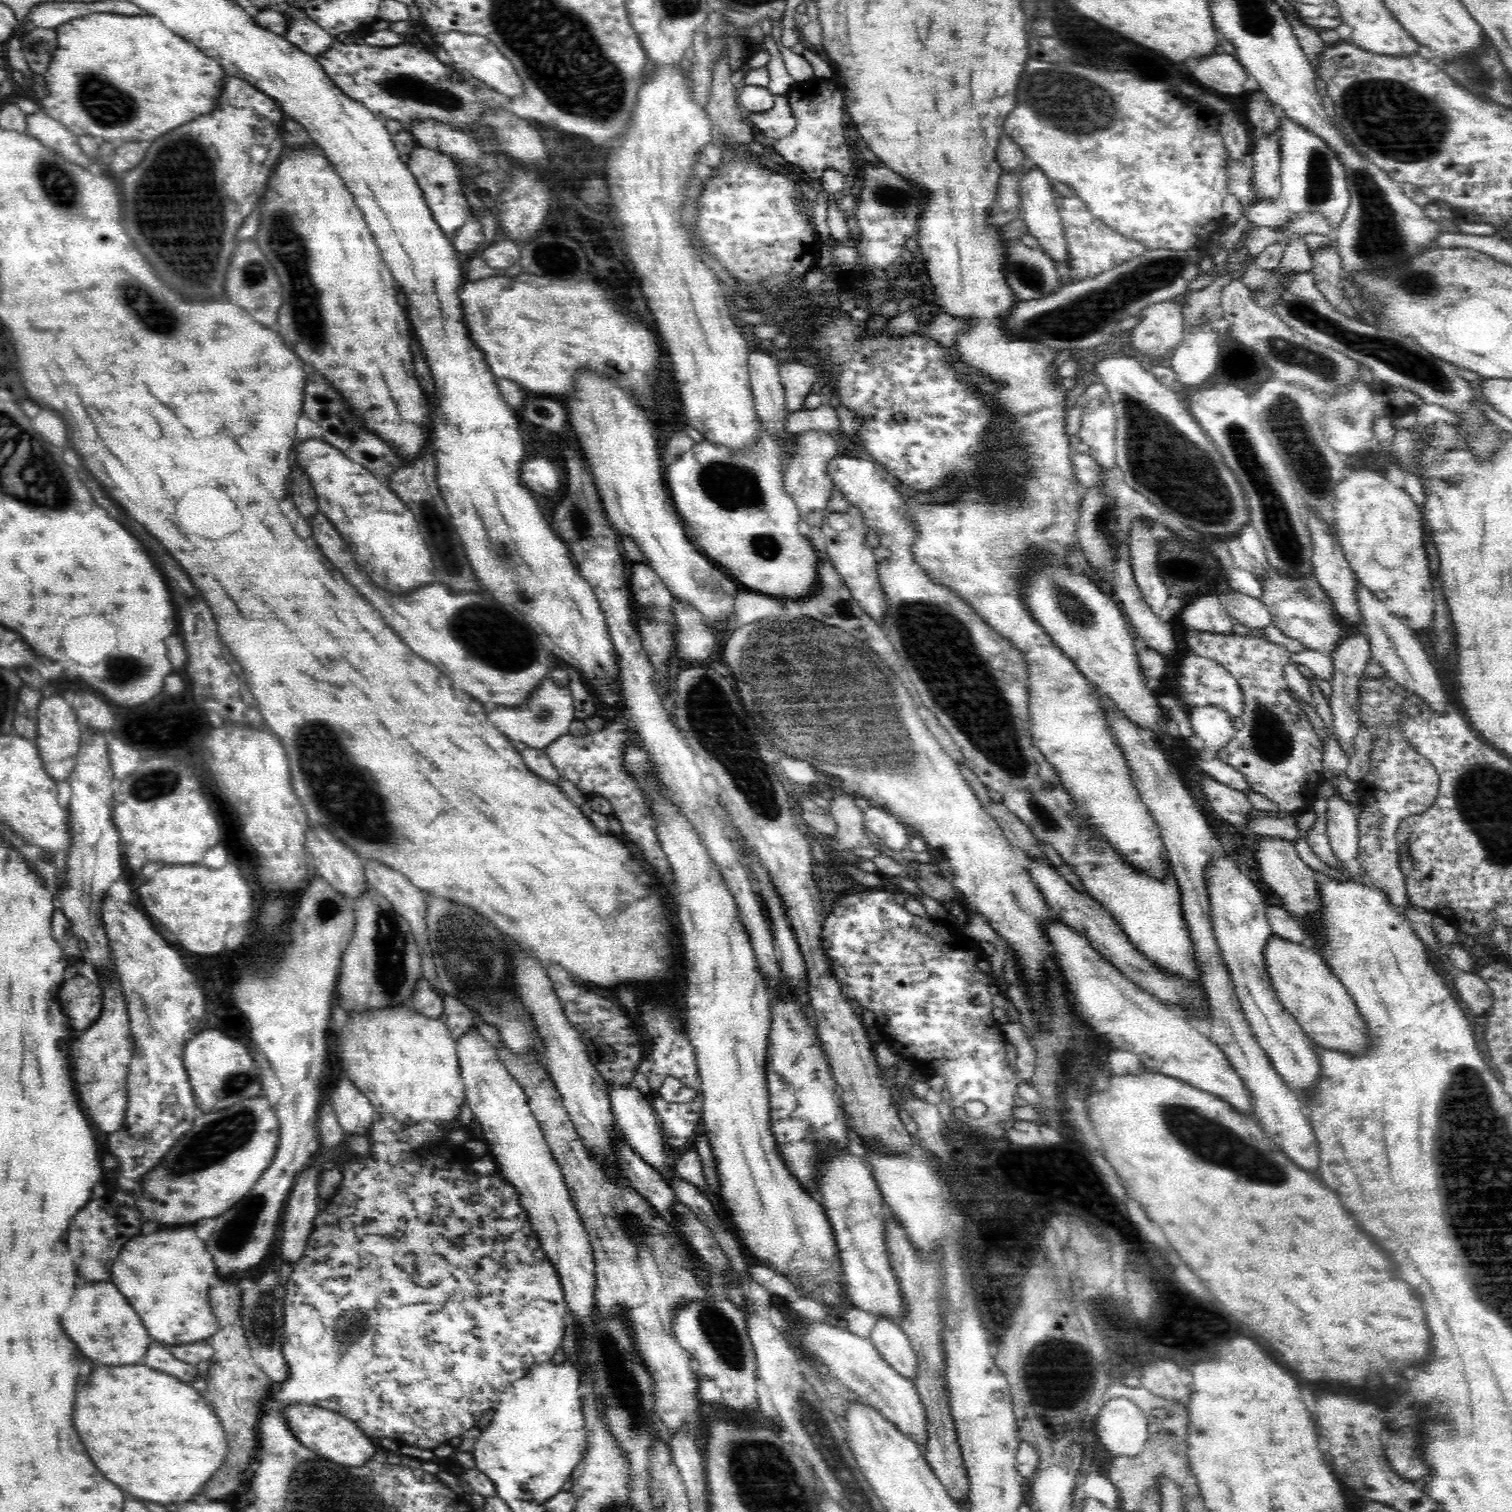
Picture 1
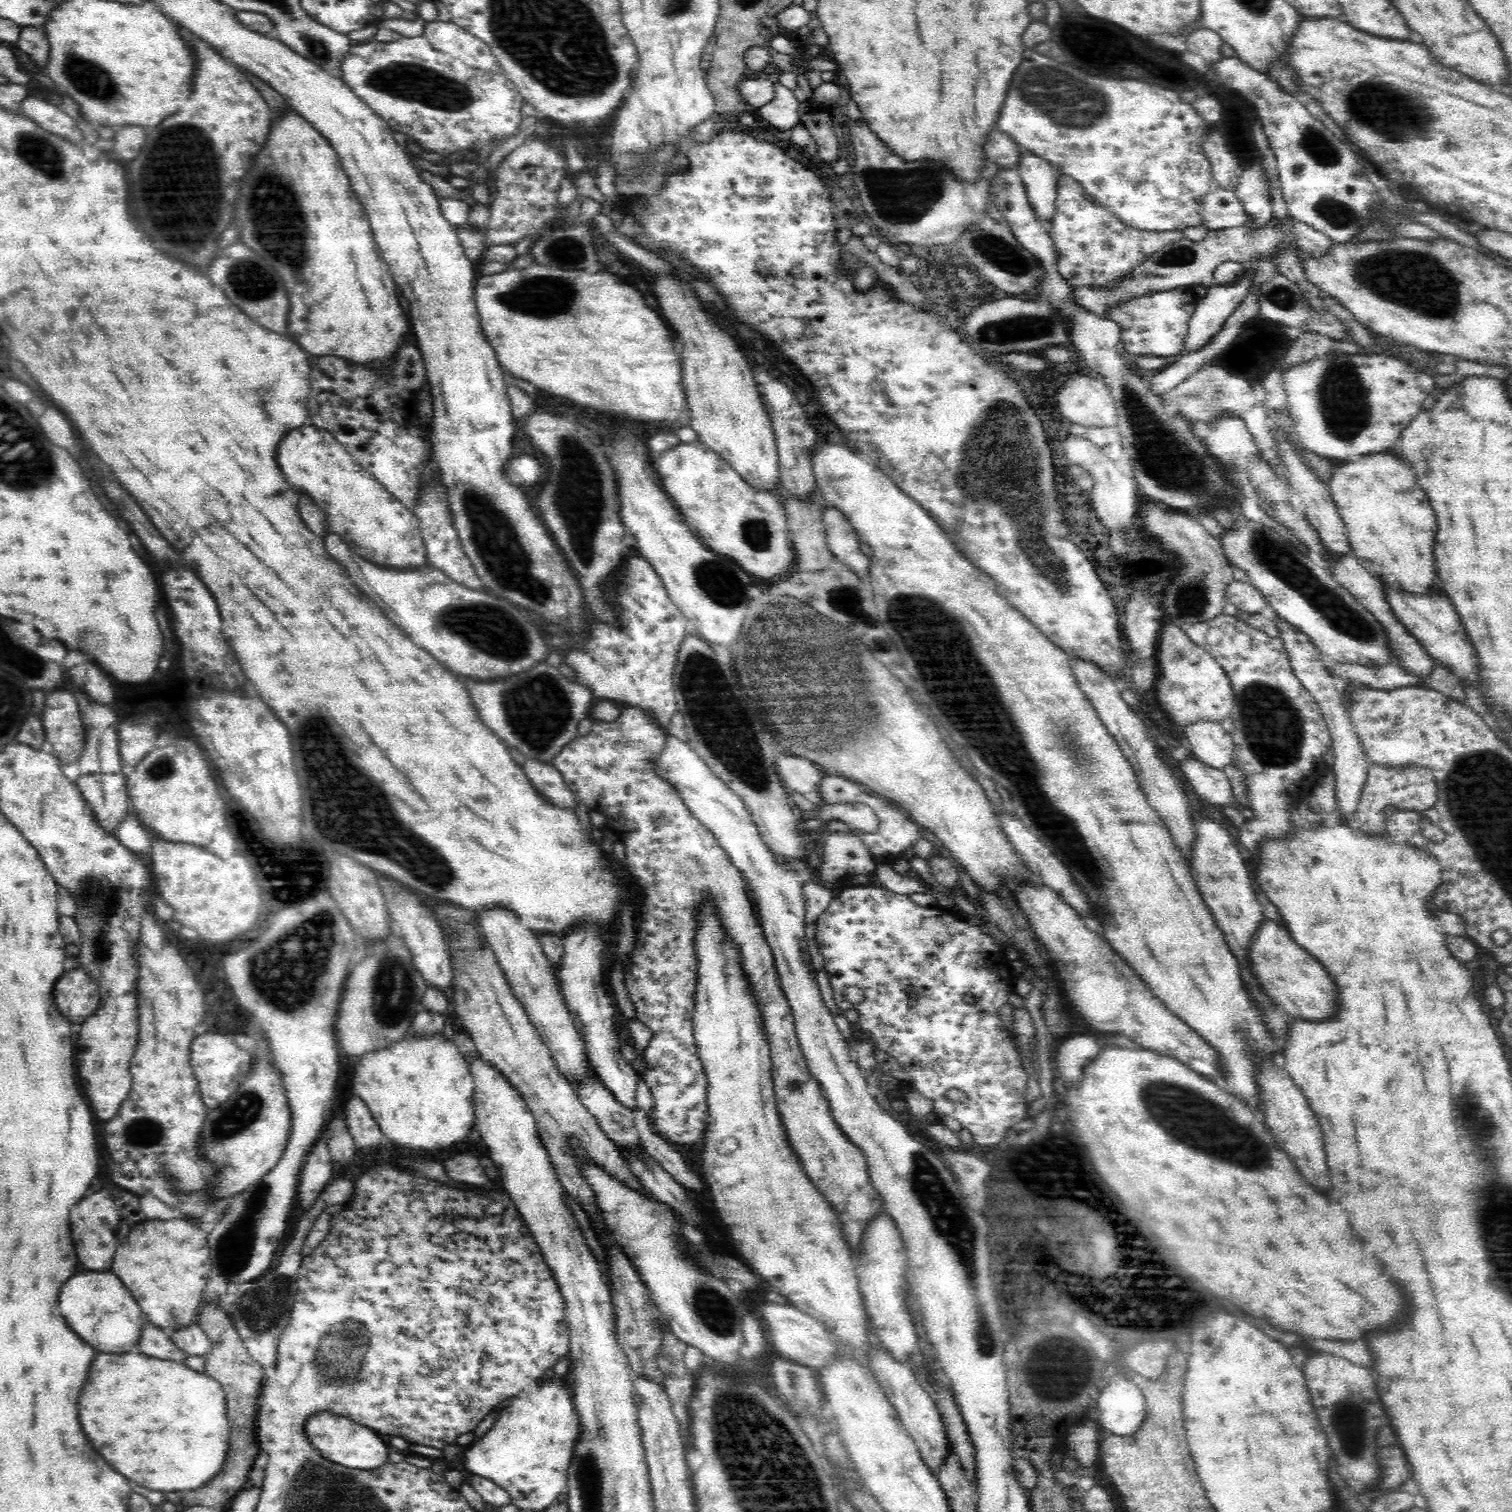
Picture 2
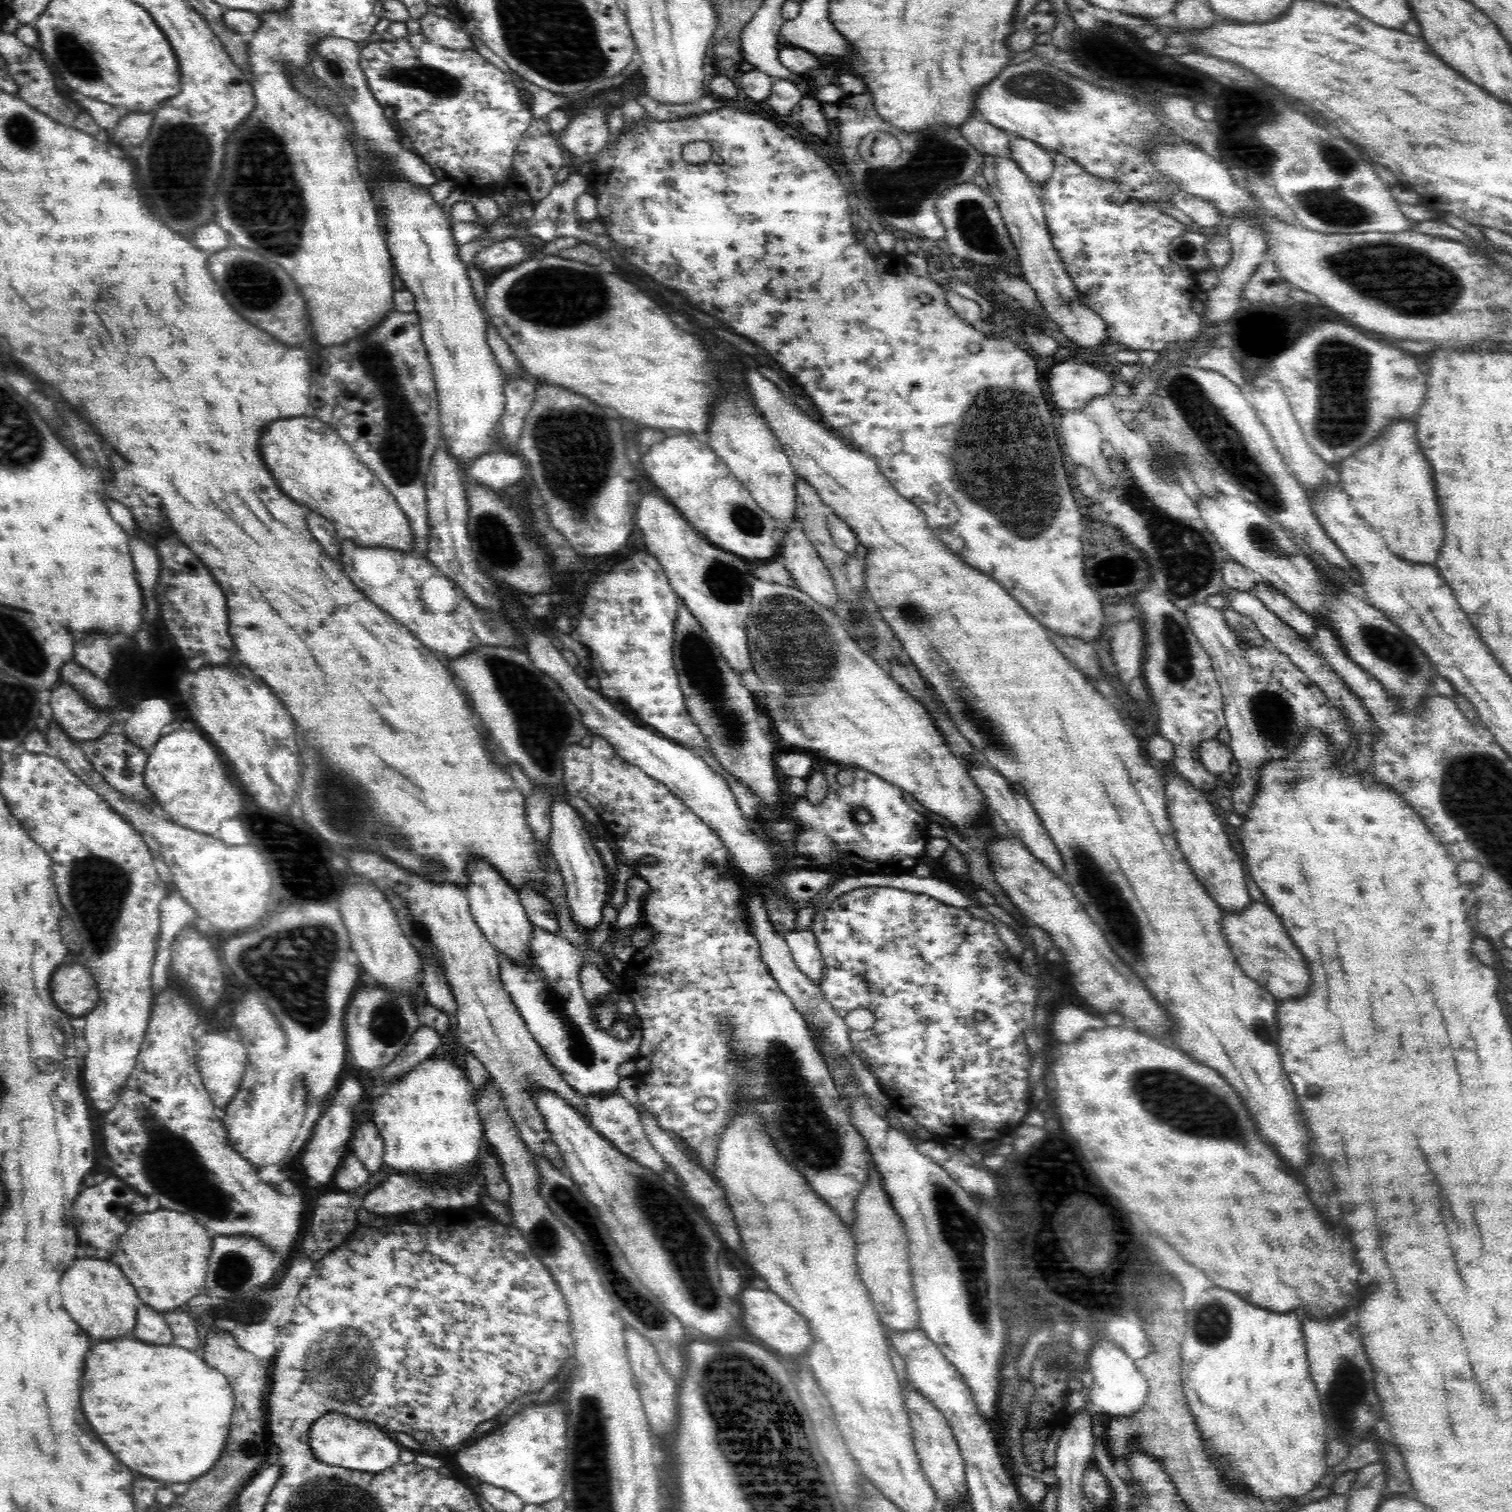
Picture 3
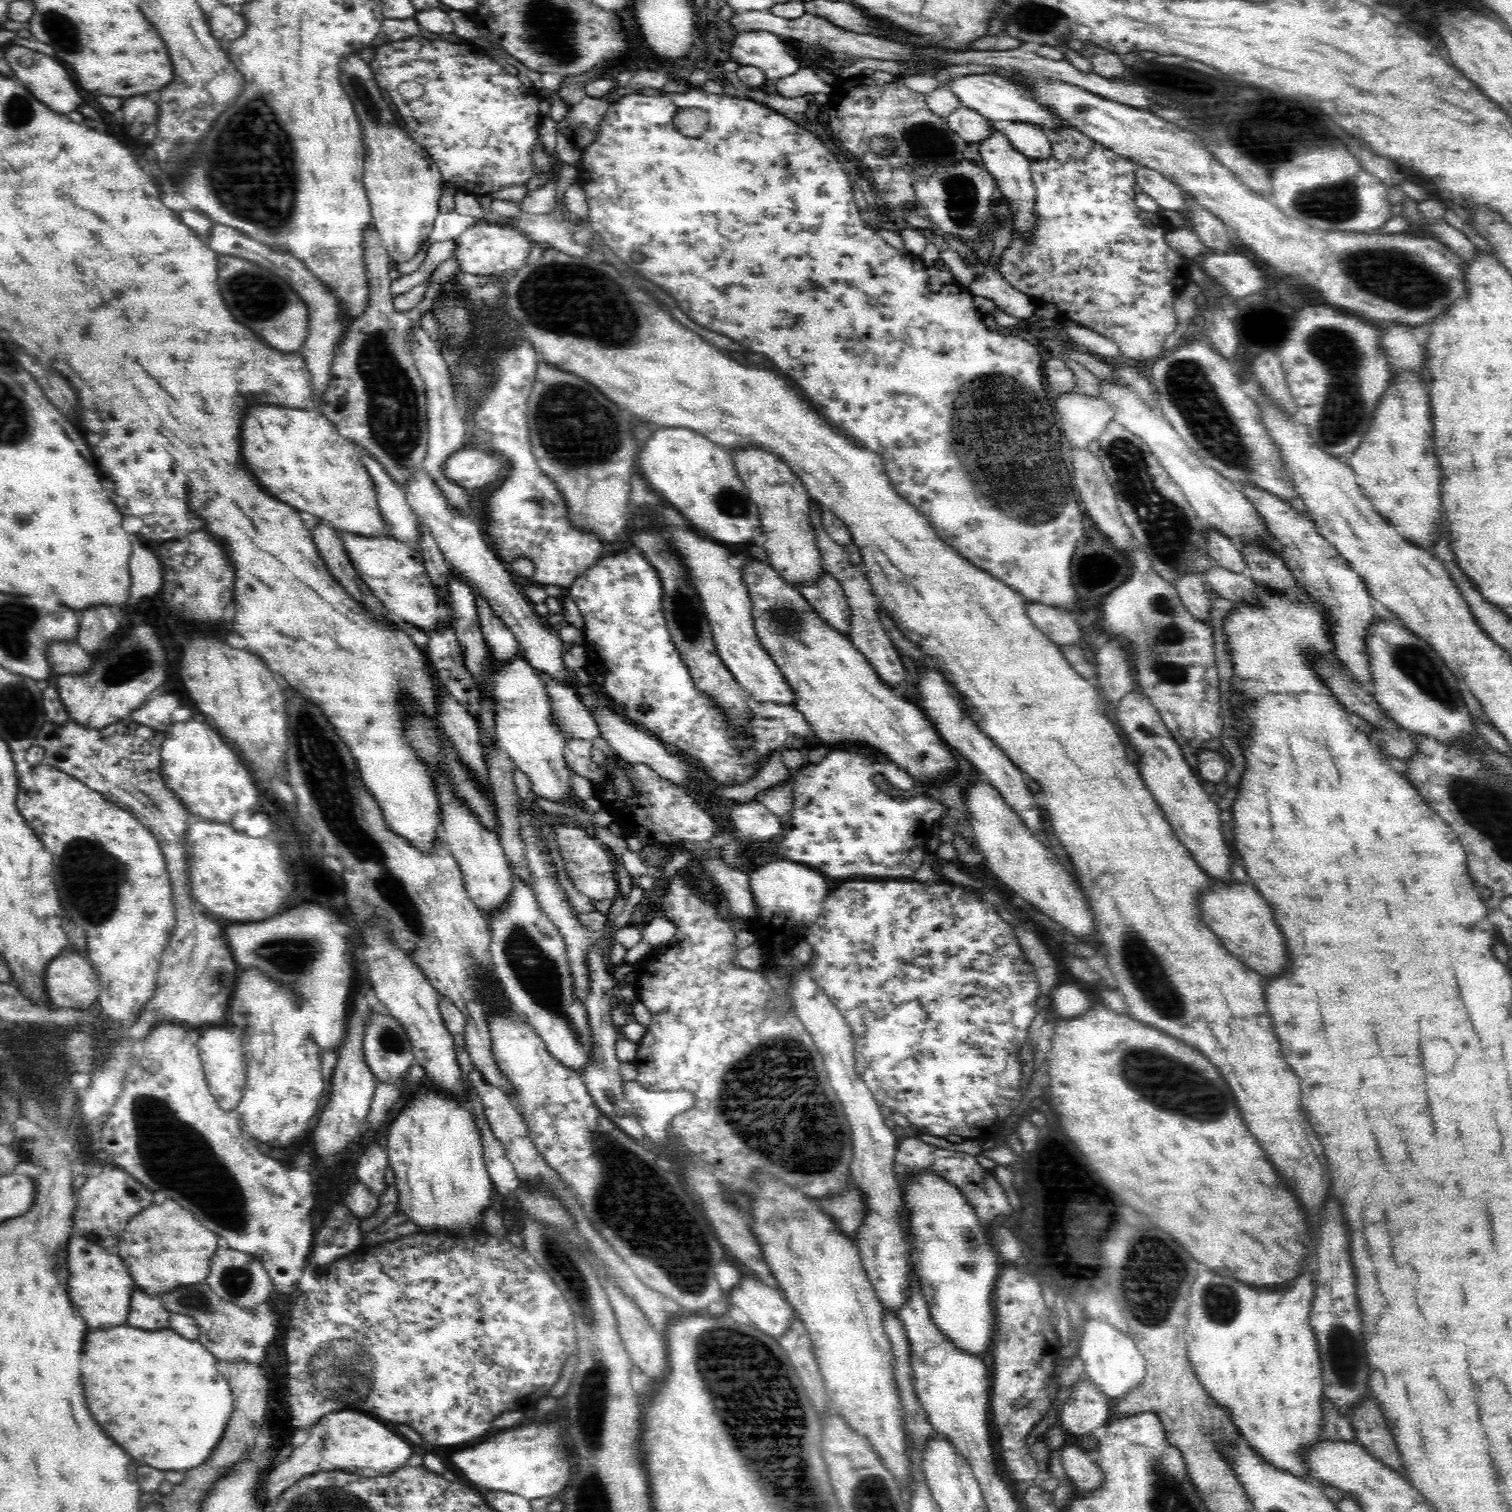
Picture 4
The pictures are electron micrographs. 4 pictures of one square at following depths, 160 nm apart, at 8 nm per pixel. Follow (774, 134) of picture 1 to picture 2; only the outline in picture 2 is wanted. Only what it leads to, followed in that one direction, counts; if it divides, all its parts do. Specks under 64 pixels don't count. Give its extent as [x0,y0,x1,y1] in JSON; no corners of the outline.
[755,83,800,131]

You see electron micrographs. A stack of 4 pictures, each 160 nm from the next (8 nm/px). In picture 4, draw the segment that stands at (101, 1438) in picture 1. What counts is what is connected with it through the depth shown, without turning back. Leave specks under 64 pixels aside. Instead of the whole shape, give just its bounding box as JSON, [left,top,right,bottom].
[82,1324,235,1471]

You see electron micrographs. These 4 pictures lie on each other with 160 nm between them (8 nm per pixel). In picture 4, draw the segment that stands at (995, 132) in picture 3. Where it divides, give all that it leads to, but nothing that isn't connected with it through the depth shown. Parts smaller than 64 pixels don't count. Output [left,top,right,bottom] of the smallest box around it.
[946,106,994,144]

